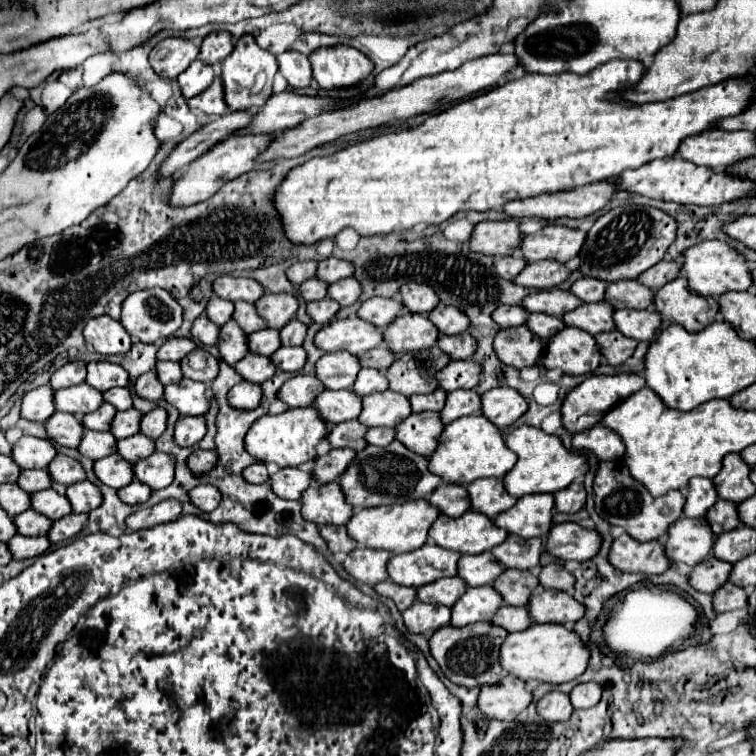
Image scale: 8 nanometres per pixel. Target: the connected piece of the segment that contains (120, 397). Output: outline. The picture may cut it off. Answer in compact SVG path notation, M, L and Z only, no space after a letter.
M129 387L105 391L105 393L103 393L103 397L105 397L105 401L107 401L107 403L115 405L119 411L131 409L131 405L133 405L133 399L131 399L131 391L129 391Z

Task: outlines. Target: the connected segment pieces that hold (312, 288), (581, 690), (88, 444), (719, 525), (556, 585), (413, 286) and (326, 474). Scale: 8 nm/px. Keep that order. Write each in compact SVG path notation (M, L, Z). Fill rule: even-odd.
M317 277L305 281L301 287L301 295L305 301L319 301L319 299L325 299L327 297L327 289L329 289L329 283L325 281L319 281Z
M593 681L581 683L581 685L577 685L577 687L569 693L569 695L571 695L571 705L573 705L575 709L593 707L593 705L597 705L597 703L601 701L601 693L603 693L603 689L601 689L599 683L593 683Z
M85 431L83 441L79 445L79 451L93 461L117 453L117 439L107 431L107 433L95 433L95 431Z
M719 499L709 511L707 511L707 521L713 527L715 535L721 535L725 531L733 531L741 525L739 517L739 505L733 501Z
M549 563L541 569L539 583L545 589L557 589L557 591L571 593L573 587L575 587L575 577L561 563Z
M405 283L399 293L401 293L403 305L413 313L427 315L439 305L439 297L425 283Z
M333 449L331 453L317 457L317 463L313 469L315 481L325 485L325 483L339 479L347 471L347 467L355 459L355 455L357 455L357 451L353 451L353 449Z

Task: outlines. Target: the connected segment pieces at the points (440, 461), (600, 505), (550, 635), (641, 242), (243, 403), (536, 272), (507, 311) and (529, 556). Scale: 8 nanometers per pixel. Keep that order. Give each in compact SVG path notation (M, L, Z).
M467 415L445 425L437 451L429 459L431 473L439 475L447 483L469 485L481 477L503 477L507 469L515 465L515 453L507 449L505 439L495 425L483 415Z
M621 459L599 463L593 491L595 511L599 513L599 517L611 525L621 525L637 541L661 539L663 535L667 535L667 529L683 515L685 495L681 491L669 491L667 495L653 497L641 481L631 477L627 463Z
M533 623L525 631L509 633L501 649L503 669L509 675L515 675L523 681L539 679L553 685L573 681L579 675L583 675L587 669L589 657L591 657L589 645L575 631L569 631L559 623L545 623L545 625Z
M649 205L615 207L605 215L601 215L587 233L587 239L579 253L581 257L579 271L585 277L603 279L607 283L631 277L637 279L641 273L657 265L665 257L667 247L675 241L675 237L677 237L677 221L665 211Z
M241 381L231 389L227 397L229 397L229 403L237 409L255 409L263 399L263 389L257 383Z
M539 261L539 263L529 263L523 273L515 279L517 285L523 287L535 287L535 289L551 289L569 279L571 269L567 269L559 261Z
M499 305L493 311L493 319L501 325L501 327L517 327L523 325L527 321L527 311L521 305Z
M509 535L501 545L491 549L493 557L509 569L535 569L535 567L517 567L517 565L539 565L541 557L541 539L523 539Z

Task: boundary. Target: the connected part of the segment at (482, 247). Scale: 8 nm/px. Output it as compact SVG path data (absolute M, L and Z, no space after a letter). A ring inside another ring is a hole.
M517 219L483 221L475 225L471 235L471 251L483 255L511 255L521 247L521 231Z

